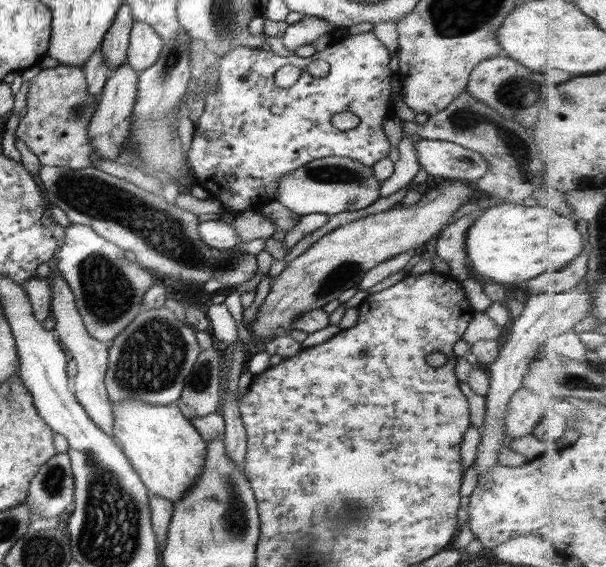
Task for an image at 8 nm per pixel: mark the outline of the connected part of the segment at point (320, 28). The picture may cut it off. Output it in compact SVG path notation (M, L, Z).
M303 16L299 22L288 25L282 37L282 44L287 50L315 42L319 36L332 35L333 28L325 20Z

